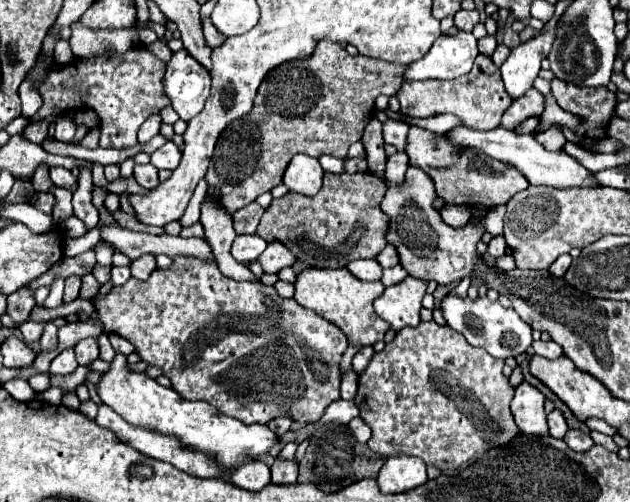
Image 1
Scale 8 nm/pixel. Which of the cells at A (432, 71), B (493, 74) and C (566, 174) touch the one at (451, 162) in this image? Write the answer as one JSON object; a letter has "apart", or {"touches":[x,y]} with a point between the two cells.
{"A":"apart","B":{"touches":[425,128]},"C":{"touches":[488,156]}}

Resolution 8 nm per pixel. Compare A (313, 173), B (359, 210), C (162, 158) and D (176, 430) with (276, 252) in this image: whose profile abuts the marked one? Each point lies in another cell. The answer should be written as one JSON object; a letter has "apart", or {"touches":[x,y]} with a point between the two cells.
{"A":"apart","B":{"touches":[284,246]},"C":"apart","D":"apart"}

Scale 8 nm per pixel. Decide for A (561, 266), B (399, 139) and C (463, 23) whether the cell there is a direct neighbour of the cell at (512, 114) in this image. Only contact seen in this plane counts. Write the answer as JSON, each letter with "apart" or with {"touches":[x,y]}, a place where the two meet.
{"A":"apart","B":"apart","C":"apart"}

